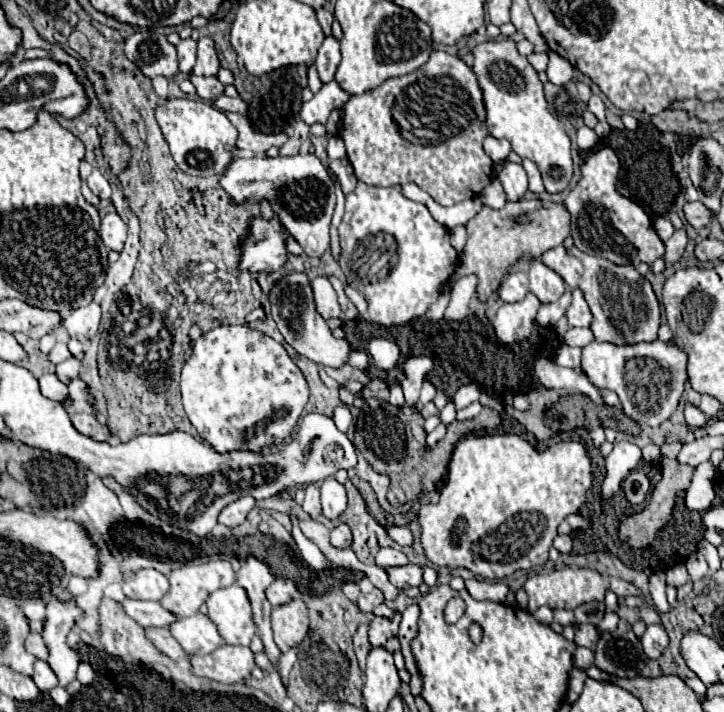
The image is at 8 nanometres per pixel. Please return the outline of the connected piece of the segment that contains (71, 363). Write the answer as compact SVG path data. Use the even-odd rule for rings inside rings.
M70 357L70 359L66 359L66 361L60 365L60 373L58 373L58 365L56 365L56 375L58 375L64 383L68 383L68 379L72 379L72 377L78 375L78 369L80 369L80 361L78 361L76 357Z

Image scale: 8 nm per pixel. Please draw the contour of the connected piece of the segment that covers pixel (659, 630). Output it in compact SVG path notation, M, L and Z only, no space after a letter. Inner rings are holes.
M648 625L646 633L642 635L644 653L650 659L658 659L664 653L666 645L668 645L668 633L666 633L666 629L662 625Z

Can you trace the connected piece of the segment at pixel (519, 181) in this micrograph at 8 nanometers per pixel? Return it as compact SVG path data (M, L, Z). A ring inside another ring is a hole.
M506 163L504 171L498 175L500 183L504 185L504 191L508 195L508 201L518 201L528 191L528 177L522 165L518 163Z

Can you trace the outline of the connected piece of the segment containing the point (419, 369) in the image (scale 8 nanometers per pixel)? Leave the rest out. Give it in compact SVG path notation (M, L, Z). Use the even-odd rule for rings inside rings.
M408 357L402 363L402 371L406 375L406 379L402 381L402 389L404 389L404 397L408 405L418 405L420 385L430 369L432 369L430 357Z

